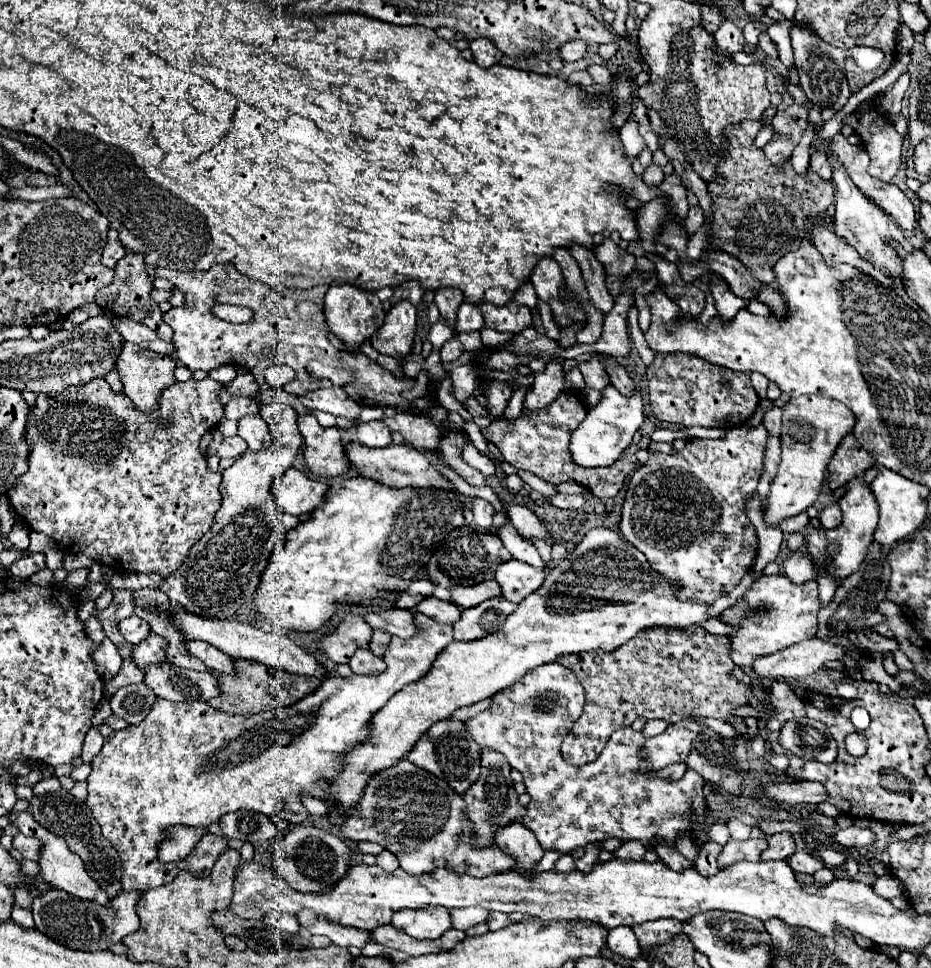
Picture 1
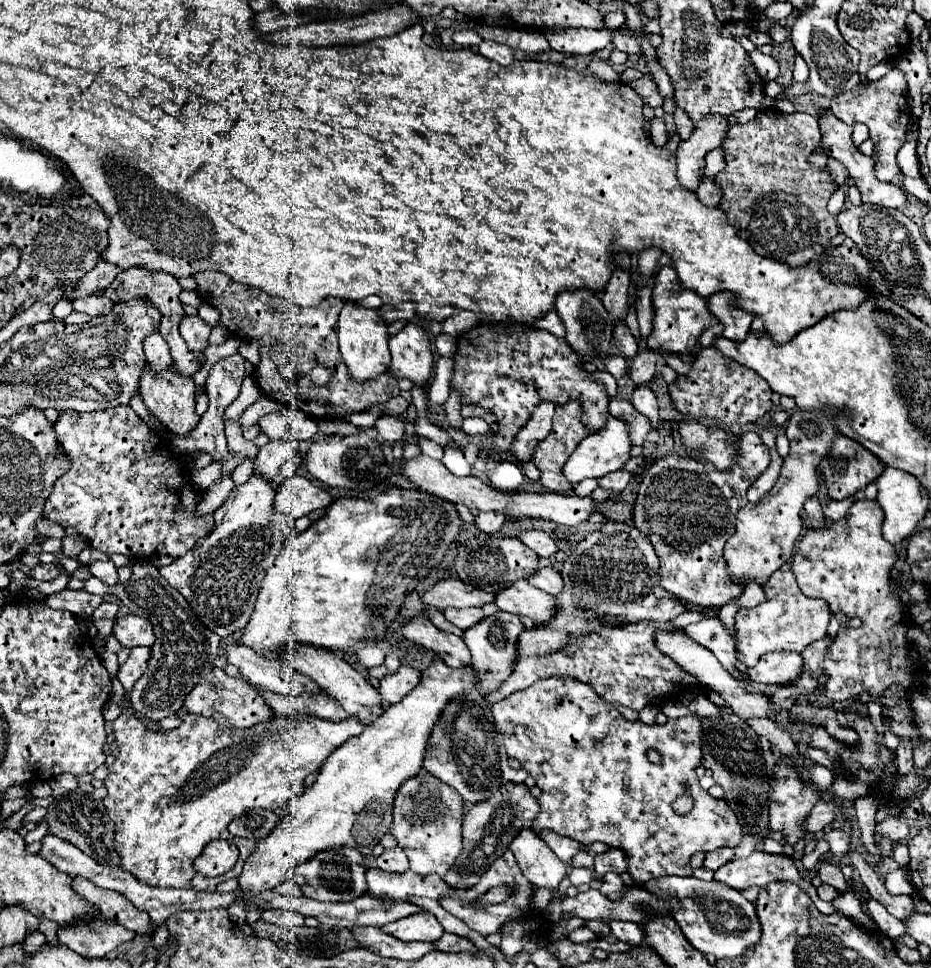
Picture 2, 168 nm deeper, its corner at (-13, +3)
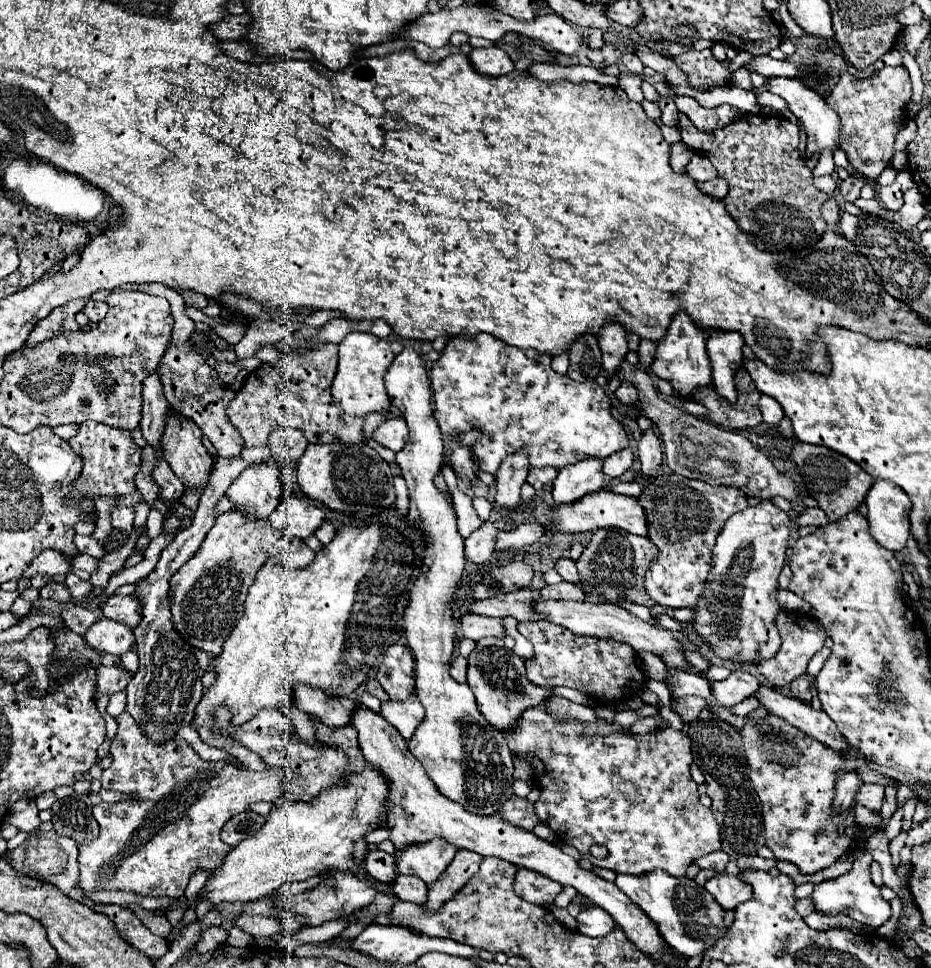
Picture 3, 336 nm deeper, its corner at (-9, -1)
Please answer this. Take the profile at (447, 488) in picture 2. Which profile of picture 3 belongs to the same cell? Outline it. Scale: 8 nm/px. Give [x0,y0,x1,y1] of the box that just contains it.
[499,491,647,535]

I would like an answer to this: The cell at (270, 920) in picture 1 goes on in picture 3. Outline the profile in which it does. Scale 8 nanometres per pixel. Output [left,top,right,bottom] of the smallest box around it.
[235,915,281,937]

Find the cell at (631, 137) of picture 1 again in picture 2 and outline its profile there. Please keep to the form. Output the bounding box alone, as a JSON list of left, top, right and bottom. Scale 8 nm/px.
[631,77,663,107]

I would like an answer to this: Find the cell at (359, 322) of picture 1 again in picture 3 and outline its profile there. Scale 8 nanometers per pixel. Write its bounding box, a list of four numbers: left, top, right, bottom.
[331,331,395,415]

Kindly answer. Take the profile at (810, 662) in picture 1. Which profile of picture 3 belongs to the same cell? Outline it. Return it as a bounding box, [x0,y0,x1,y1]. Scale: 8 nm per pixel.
[711,669,761,707]

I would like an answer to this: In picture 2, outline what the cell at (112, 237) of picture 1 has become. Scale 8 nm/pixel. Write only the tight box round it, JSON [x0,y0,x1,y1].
[75,261,119,297]

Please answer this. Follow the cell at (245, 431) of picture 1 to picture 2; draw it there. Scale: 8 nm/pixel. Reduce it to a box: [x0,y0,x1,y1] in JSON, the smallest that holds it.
[253,441,301,489]

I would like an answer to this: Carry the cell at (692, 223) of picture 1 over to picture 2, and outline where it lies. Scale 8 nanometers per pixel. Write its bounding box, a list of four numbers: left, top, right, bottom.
[697,177,721,205]

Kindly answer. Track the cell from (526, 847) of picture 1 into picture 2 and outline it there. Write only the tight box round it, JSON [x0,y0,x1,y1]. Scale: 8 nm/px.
[509,829,567,889]

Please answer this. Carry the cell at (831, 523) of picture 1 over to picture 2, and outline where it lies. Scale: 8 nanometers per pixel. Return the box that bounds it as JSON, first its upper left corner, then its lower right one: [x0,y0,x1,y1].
[823,499,851,521]

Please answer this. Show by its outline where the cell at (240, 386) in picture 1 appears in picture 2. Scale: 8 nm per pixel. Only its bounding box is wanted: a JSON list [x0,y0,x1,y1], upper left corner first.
[259,406,317,441]

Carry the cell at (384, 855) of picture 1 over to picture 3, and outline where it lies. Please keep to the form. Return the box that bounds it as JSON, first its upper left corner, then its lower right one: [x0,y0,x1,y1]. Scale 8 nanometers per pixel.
[365,849,395,883]

